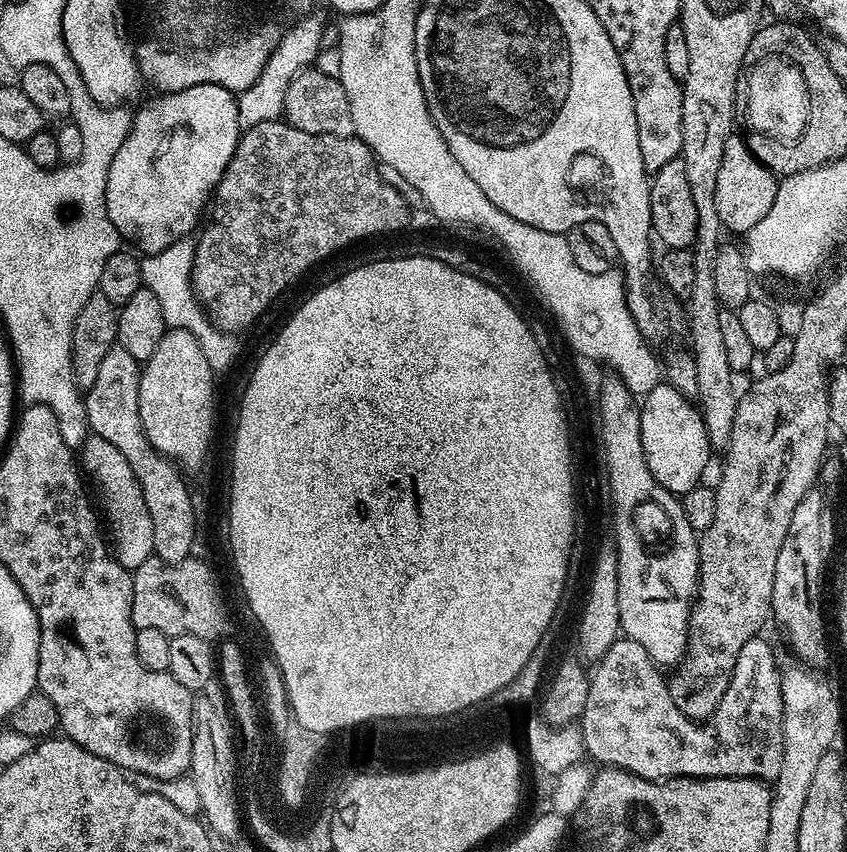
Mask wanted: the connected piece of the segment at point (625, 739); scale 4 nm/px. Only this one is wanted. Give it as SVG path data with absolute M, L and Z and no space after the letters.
M763 635L755 636L750 638L750 642L746 642L746 646L742 646L742 650L738 654L738 662L734 666L734 674L730 678L730 686L726 690L726 694L722 694L722 702L718 706L718 710L712 719L703 722L686 718L686 714L682 714L682 710L678 710L672 697L669 681L666 679L665 673L650 658L650 654L646 654L646 646L638 646L638 642L627 638L615 640L608 653L600 657L596 666L598 668L596 672L594 670L591 673L588 682L584 714L578 721L580 733L584 735L585 753L589 757L593 756L598 762L597 765L606 768L621 768L647 780L673 780L676 776L698 776L701 778L705 776L751 776L753 780L775 782L778 778L778 770L782 770L782 750L784 749L784 702L782 700L782 682L780 681L782 668L779 663L776 665L775 650L764 639Z

